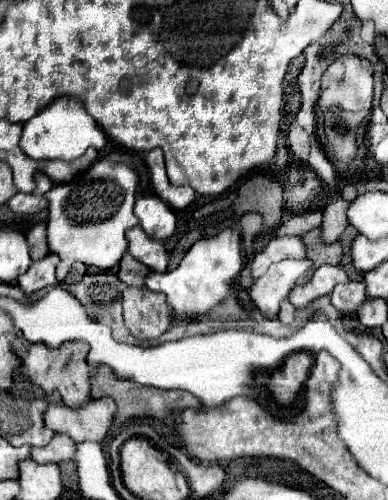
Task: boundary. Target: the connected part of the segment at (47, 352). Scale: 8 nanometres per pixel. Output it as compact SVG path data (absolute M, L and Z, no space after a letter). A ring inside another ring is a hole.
M30 342L20 352L22 364L16 370L16 374L32 380L46 394L50 394L52 390L58 390L62 394L62 400L68 406L80 406L82 400L86 402L90 398L90 370L86 364L86 356L88 356L88 344L84 344L84 342L68 342L56 350L44 348L44 344L32 344Z

